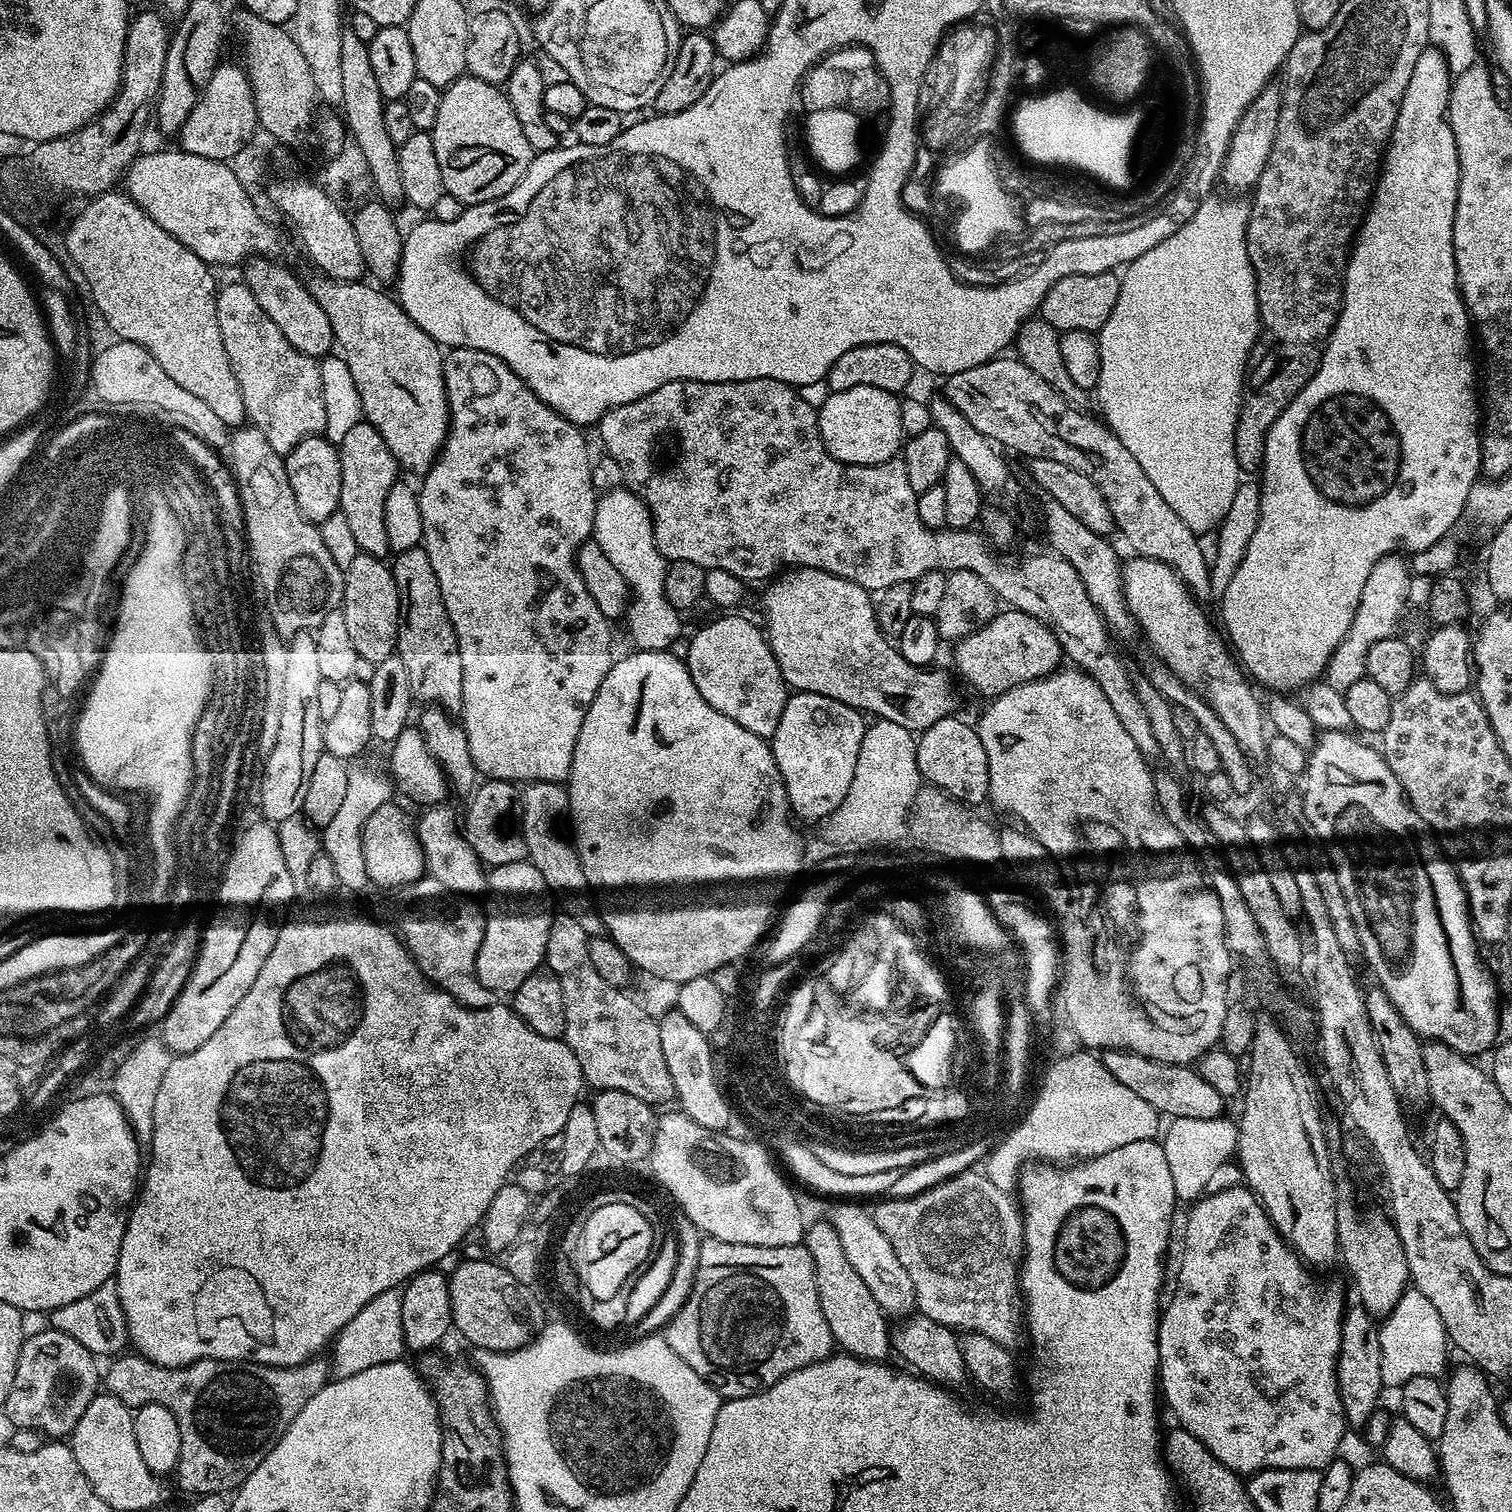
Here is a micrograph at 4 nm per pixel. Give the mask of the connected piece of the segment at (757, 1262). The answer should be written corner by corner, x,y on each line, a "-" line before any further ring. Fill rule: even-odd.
704,1238
701,1241
700,1253
696,1256
696,1277
692,1280
692,1289
689,1290
684,1305
677,1310
676,1317
669,1322
666,1339
670,1350
674,1350
674,1354
678,1354
678,1358
682,1358
682,1362
686,1362
686,1366
690,1366
690,1370
699,1374
711,1388
715,1388
721,1397
737,1400
743,1396
750,1396
754,1392
761,1392
764,1388
774,1386
774,1382
778,1382
786,1374
833,1355
834,1341
830,1334
830,1326
822,1314
822,1306
818,1306
814,1262
803,1243
794,1246
750,1246
749,1244
722,1242
711,1238

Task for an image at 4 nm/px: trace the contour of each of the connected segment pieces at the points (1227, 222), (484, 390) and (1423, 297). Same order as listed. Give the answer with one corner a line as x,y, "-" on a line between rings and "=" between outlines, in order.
1201,199
1196,206
1196,212
1187,220
1180,229
1166,242
1158,242
1154,250
1146,250
1142,258
1123,269
1120,276
1120,289
1118,302
1114,302
1114,310
1110,310
1110,318
1098,333
1100,353
1102,354
1102,374
1098,374
1098,382
1094,389
1094,396
1100,399
1100,412
1103,423
1112,431
1134,454
1135,461
1142,466
1146,475
1153,482
1155,489
1166,500
1175,513
1180,512
1179,518
1186,522
1190,530
1197,534
1208,534
1217,527
1216,516
1224,511
1224,488
1232,484
1232,476
1241,477
1240,463
1236,460
1234,450
1234,434
1240,407
1236,405
1236,388
1245,391
1246,369
1250,364
1252,347
1260,337
1260,303
1256,297
1256,272
1252,269
1246,246
1246,230
1248,229
1249,205
1240,200
1204,200
=
454,348
454,349
451,349
451,351
449,351
449,352
448,352
448,353
447,353
447,355
445,355
445,357
444,357
444,385
445,385
445,386
446,386
446,398
447,398
447,399
448,399
448,425
449,425
449,427
448,427
448,437
447,437
447,438
445,438
445,440
444,440
444,447
443,447
443,448
441,448
441,450
440,450
440,455
439,455
439,456
437,456
437,457
436,457
436,460
435,460
435,462
433,462
433,464
432,464
432,466
431,466
431,468
429,468
429,469
428,469
428,471
427,471
427,472
425,472
425,473
423,473
423,476
422,476
422,479
421,479
421,480
424,480
424,481
422,481
422,482
421,482
421,484
418,484
418,495
419,495
419,498
420,498
420,509
421,509
421,510
422,510
422,534
423,534
423,535
424,535
424,538
423,538
423,541
422,541
422,546
423,546
423,548
424,548
424,549
425,549
425,550
426,550
426,554
430,554
430,566
434,566
434,574
435,574
435,576
437,576
437,578
438,578
438,587
440,587
440,589
442,589
442,602
446,602
446,614
450,614
450,622
451,622
451,623
452,623
452,625
453,625
453,626
454,626
454,634
455,634
455,635
456,635
456,637
457,637
457,638
458,638
458,654
459,654
459,655
460,655
460,657
461,657
461,658
462,658
462,706
461,706
461,707
460,707
460,711
459,711
459,713
458,713
458,720
459,720
459,723
461,723
461,724
463,724
463,726
464,726
464,733
465,733
465,734
466,734
466,742
468,742
468,743
469,743
469,744
470,744
470,758
474,758
474,766
475,766
475,767
476,767
476,771
477,771
477,773
479,773
479,775
480,775
480,776
481,776
481,777
484,777
484,778
487,778
487,779
489,779
489,780
510,780
510,781
513,781
513,782
531,782
531,781
533,781
533,780
541,780
541,781
542,781
542,782
554,782
554,783
555,783
555,784
558,784
558,783
561,783
561,782
564,782
564,781
567,781
567,779
568,779
568,775
569,775
569,774
570,774
570,770
571,770
571,769
572,769
572,763
573,763
573,762
574,762
574,746
575,746
575,745
576,745
576,743
577,743
577,742
578,742
578,730
582,730
582,718
586,718
586,710
590,710
590,702
594,702
594,694
598,694
598,686
602,686
602,678
606,678
606,674
607,674
607,673
608,673
608,671
609,671
609,670
611,670
611,668
612,668
612,666
613,666
613,663
614,663
614,655
613,655
613,656
612,656
612,628
613,628
613,625
612,625
612,624
611,624
611,623
610,623
610,622
609,622
609,621
608,621
608,619
606,619
606,617
604,617
604,615
603,615
603,614
602,614
602,610
598,610
598,602
594,602
594,598
590,598
590,590
586,590
586,586
585,586
585,585
584,585
584,583
583,583
583,582
582,582
582,574
581,574
581,573
580,573
580,571
579,571
579,570
578,570
578,566
577,566
577,565
576,565
576,552
577,552
577,551
578,551
578,549
579,549
579,548
581,548
581,547
582,547
582,546
583,546
583,545
584,545
584,543
586,543
586,542
587,542
587,540
588,540
588,539
590,539
590,537
591,537
591,536
592,536
592,527
593,527
593,526
594,526
594,514
595,514
595,513
596,513
596,502
597,502
597,499
598,499
598,491
597,491
597,492
596,492
596,488
595,488
595,486
594,486
594,485
592,485
592,464
591,464
591,462
590,462
590,461
588,461
588,444
587,444
587,442
586,442
586,441
584,441
584,436
583,436
583,434
582,434
582,433
580,433
580,432
583,432
583,431
581,431
581,429
580,429
580,428
579,428
579,427
577,427
577,425
574,425
574,424
572,424
572,423
571,423
571,422
570,422
570,421
569,421
569,420
567,420
567,419
566,419
566,418
565,418
565,417
564,417
564,416
563,416
563,415
562,415
562,414
558,414
558,413
557,413
557,412
555,412
555,411
554,411
554,409
552,409
552,408
551,408
551,407
550,407
550,406
546,406
546,402
542,402
542,401
541,401
541,400
540,400
540,399
539,399
539,398
538,398
538,394
534,394
534,390
530,390
530,386
526,386
526,382
525,382
525,381
524,381
524,380
523,380
523,379
522,379
522,378
518,378
518,374
514,374
514,370
510,370
510,366
506,366
506,362
502,362
502,358
494,358
494,354
486,354
486,353
485,353
485,352
483,352
483,351
482,351
482,350
474,350
474,349
473,349
473,348
=
1429,46
1422,50
1422,54
1418,54
1418,62
1414,62
1410,82
1406,82
1406,92
1402,94
1398,118
1394,122
1392,136
1382,157
1382,167
1372,199
1354,237
1348,268
1344,271
1344,300
1340,303
1340,317
1336,319
1334,330
1328,335
1328,344
1324,347
1314,378
1310,378
1310,382
1306,382
1306,386
1296,395
1294,402
1290,402
1290,406
1282,410
1278,422
1270,426
1264,451
1262,469
1264,480
1259,481
1262,506
1258,530
1254,530
1254,538
1250,538
1250,546
1246,546
1246,558
1242,558
1242,566
1238,566
1238,574
1230,578
1230,586
1226,586
1226,594
1218,600
1220,616
1224,619
1222,628
1239,663
1257,685
1274,692
1299,693
1327,673
1331,655
1342,642
1343,636
1350,630
1355,611
1358,610
1362,588
1370,575
1371,568
1384,556
1415,554
1434,546
1434,542
1445,539
1451,533
1448,531
1457,521
1461,521
1466,498
1477,484
1482,472
1480,466
1482,412
1478,407
1478,364
1477,361
1476,364
1472,361
1474,324
1460,293
1454,262
1452,227
1454,210
1458,202
1460,167
1454,134
1447,118
1453,79
1446,58
1436,47

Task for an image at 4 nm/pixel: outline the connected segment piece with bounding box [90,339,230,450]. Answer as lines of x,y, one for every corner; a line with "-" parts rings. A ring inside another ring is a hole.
117,339
115,342
101,347
99,351
100,353
97,354
96,361
91,361
90,364
94,370
94,378
90,382
90,388
96,391
96,396
101,400
99,401
101,405
141,404
144,408
161,408
162,411
176,416
177,422
180,423
179,427
183,431
192,432
198,438
202,438
202,442
206,442
209,447
217,450
223,450
223,448
227,449
229,447
229,425
220,423
218,417
212,415
210,406
206,406
206,402
202,402
202,398
197,398
195,394
190,394
190,390
186,390
186,386
178,386
178,382
174,382
174,378
170,378
166,374
166,370
162,370
162,366
158,366
158,362
145,348
129,340

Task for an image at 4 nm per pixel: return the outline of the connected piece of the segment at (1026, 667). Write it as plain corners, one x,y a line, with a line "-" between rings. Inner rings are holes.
1000,610
982,630
955,641
955,675
965,680
980,696
995,698
1031,680
1050,676
1061,667
1060,643
1045,624
1025,612

